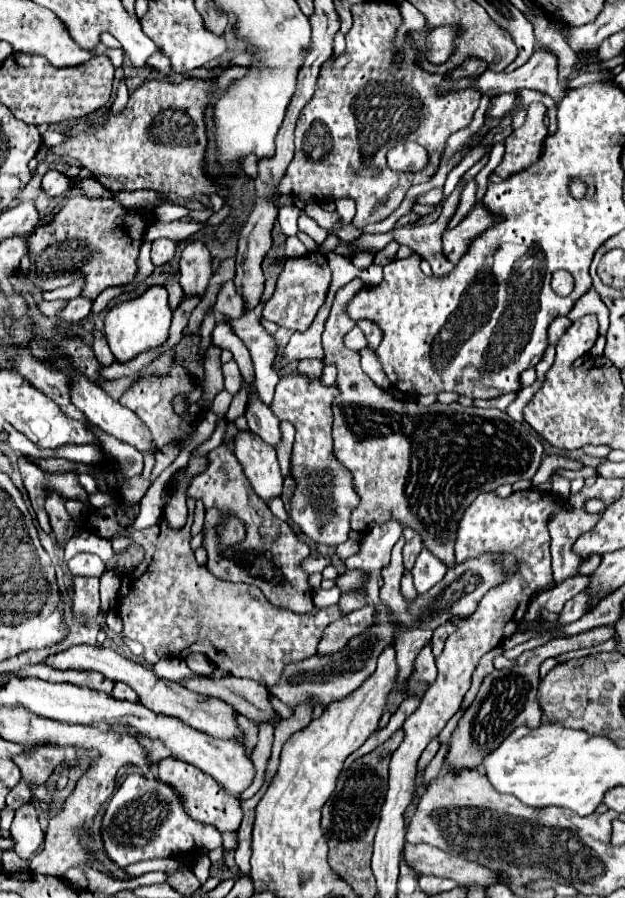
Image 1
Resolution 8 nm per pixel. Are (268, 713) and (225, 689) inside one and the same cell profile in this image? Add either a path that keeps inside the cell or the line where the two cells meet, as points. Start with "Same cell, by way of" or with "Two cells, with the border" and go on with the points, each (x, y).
Same cell, by way of (260, 714)

